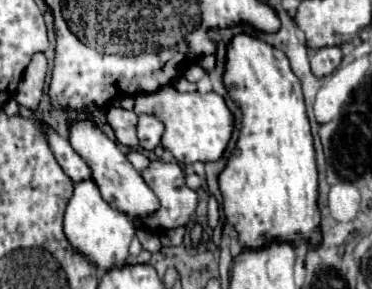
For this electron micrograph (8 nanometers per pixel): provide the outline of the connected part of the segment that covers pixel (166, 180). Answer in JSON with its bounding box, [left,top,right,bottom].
[141,161,199,233]

